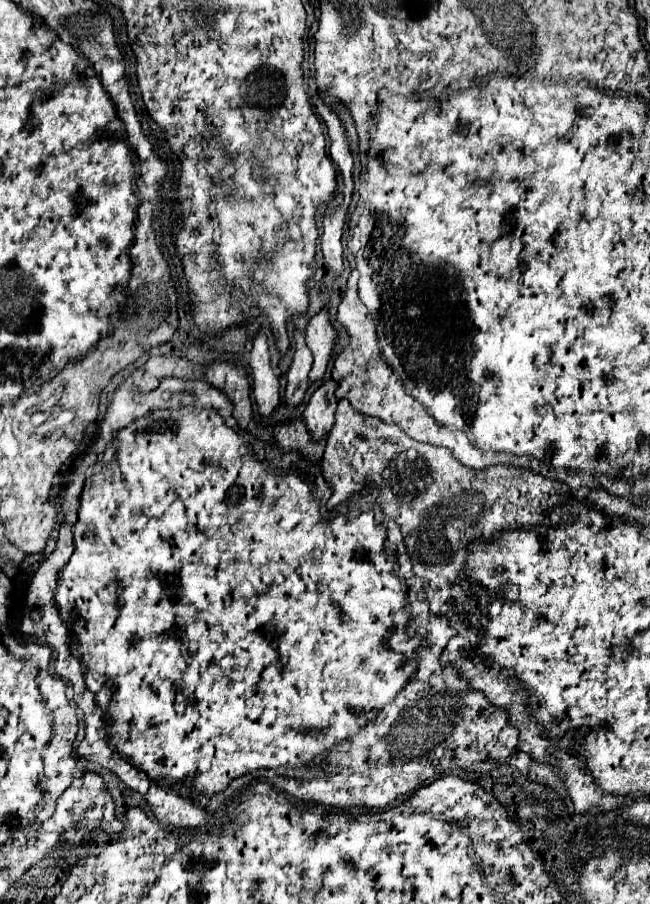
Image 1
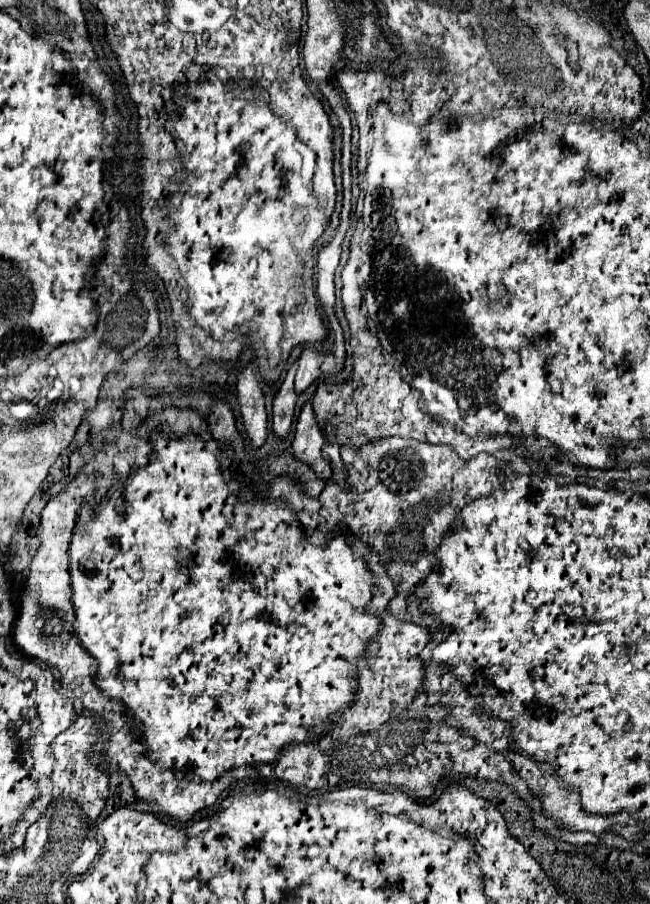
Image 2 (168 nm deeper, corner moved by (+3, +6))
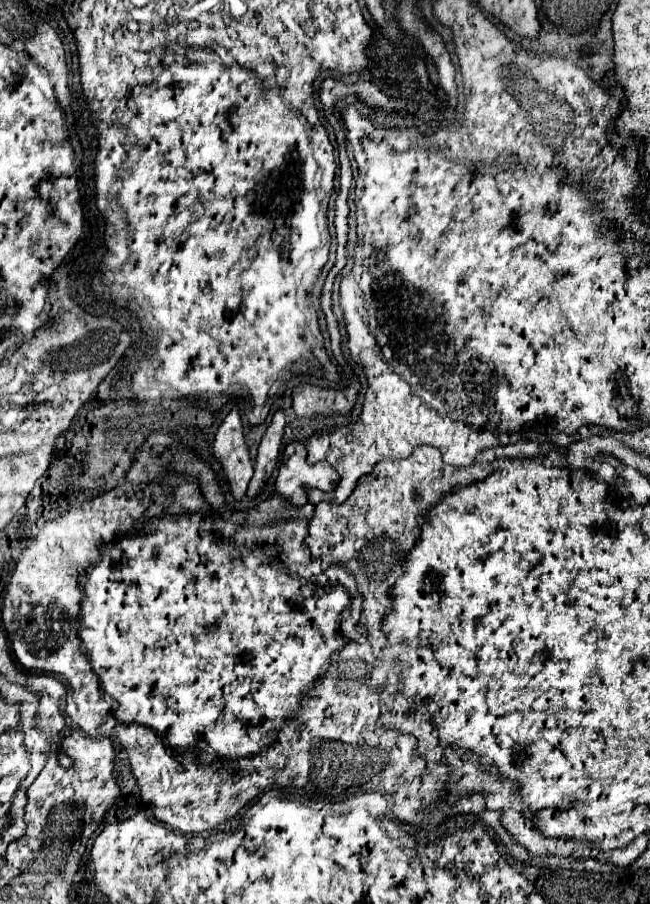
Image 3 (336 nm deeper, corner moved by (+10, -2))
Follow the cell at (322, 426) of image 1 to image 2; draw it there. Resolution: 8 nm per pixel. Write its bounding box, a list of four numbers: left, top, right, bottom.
[292,402,332,480]

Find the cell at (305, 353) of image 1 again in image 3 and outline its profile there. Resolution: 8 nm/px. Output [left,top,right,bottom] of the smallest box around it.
[245,410,285,500]

